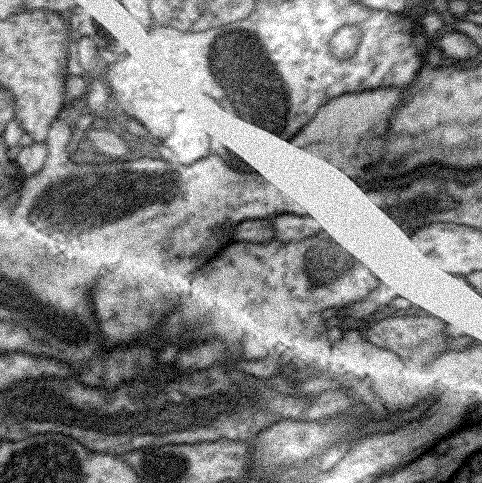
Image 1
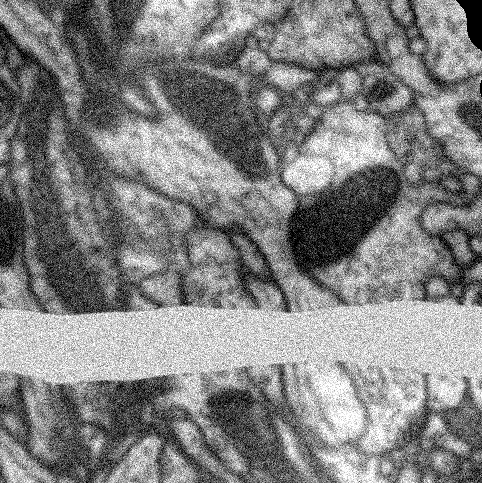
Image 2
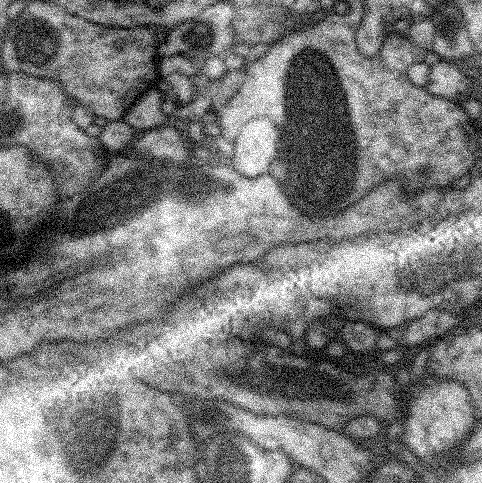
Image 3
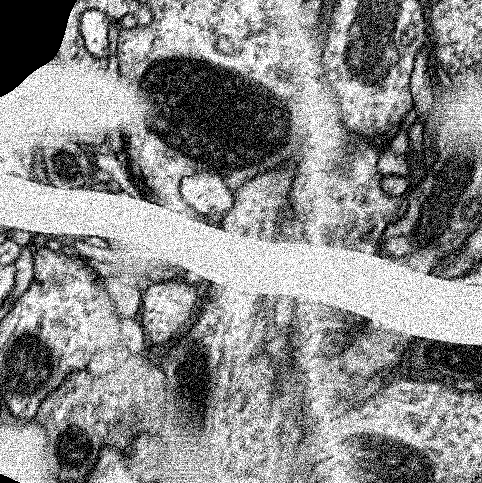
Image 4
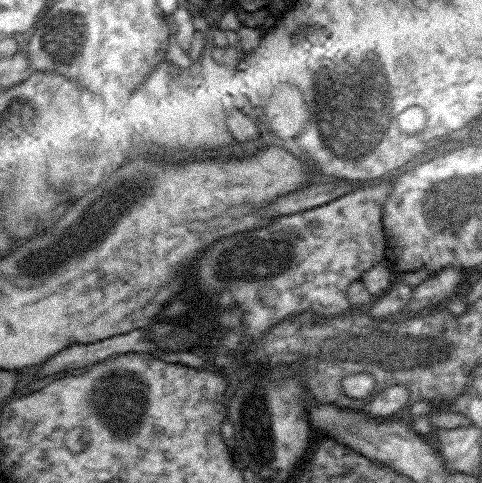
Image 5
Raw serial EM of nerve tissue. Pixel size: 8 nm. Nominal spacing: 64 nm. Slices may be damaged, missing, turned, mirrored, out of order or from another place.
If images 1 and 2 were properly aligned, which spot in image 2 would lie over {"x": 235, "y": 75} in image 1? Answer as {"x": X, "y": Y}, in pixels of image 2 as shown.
{"x": 358, "y": 195}

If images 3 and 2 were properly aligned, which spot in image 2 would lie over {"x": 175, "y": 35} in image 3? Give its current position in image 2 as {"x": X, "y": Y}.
{"x": 378, "y": 72}

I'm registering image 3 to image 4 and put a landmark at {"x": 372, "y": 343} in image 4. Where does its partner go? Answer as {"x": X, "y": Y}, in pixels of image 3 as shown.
{"x": 211, "y": 366}

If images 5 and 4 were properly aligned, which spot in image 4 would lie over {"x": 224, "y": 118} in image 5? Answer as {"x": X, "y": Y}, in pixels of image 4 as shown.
{"x": 186, "y": 283}

